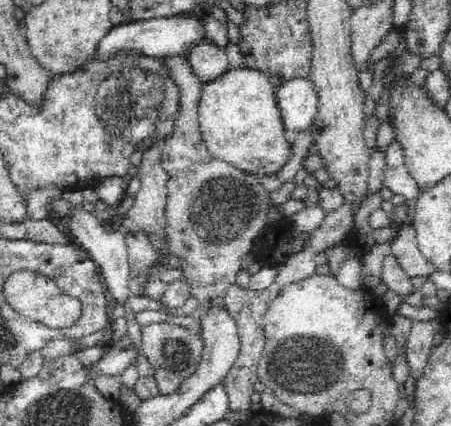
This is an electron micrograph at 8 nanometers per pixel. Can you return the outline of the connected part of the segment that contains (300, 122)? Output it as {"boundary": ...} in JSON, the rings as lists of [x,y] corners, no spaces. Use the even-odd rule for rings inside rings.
{"boundary":[[[292,78],[279,84],[276,100],[284,128],[290,136],[308,130],[319,112],[319,97],[308,78]]]}

